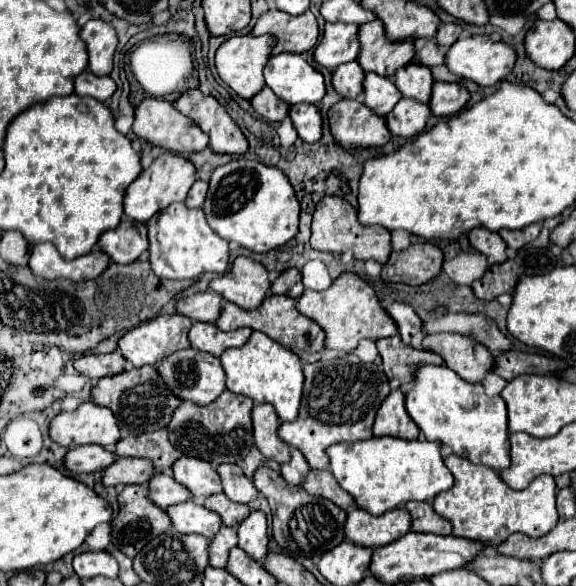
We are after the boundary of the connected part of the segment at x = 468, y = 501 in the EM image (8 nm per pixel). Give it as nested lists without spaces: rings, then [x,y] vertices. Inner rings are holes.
[[[448,455],[444,463],[454,475],[454,485],[450,491],[436,495],[432,507],[440,517],[446,517],[452,523],[452,533],[456,537],[480,541],[484,547],[498,547],[512,533],[542,537],[556,525],[558,513],[554,477],[540,475],[526,489],[514,491],[504,481],[500,481],[496,471],[490,467],[468,463],[458,455]]]

